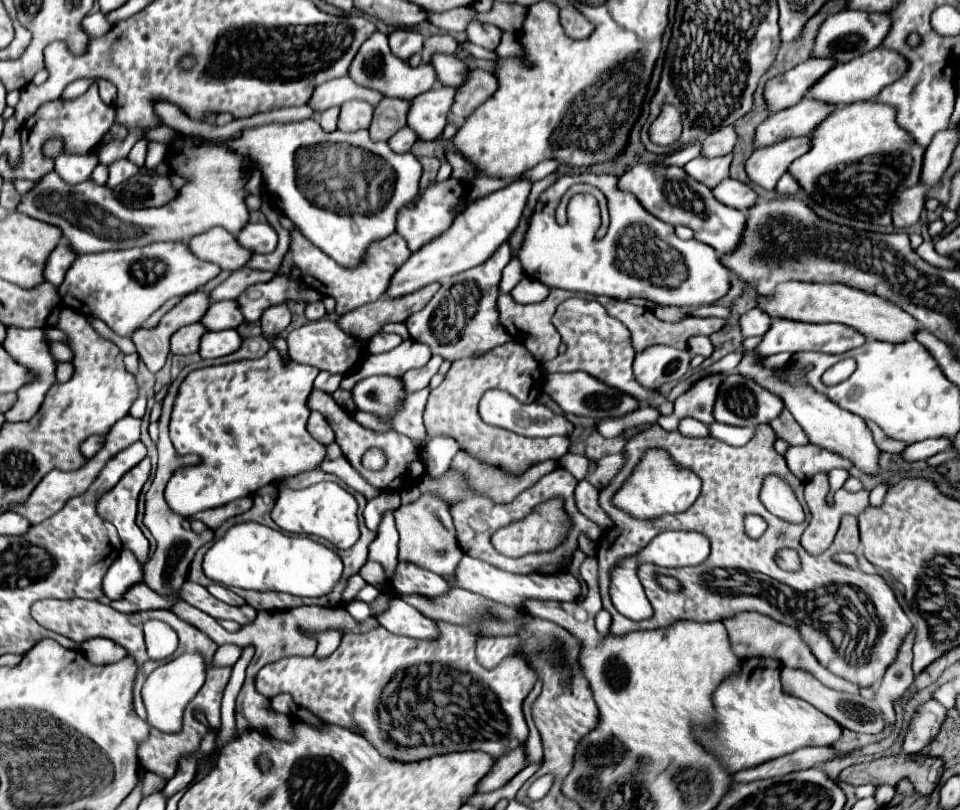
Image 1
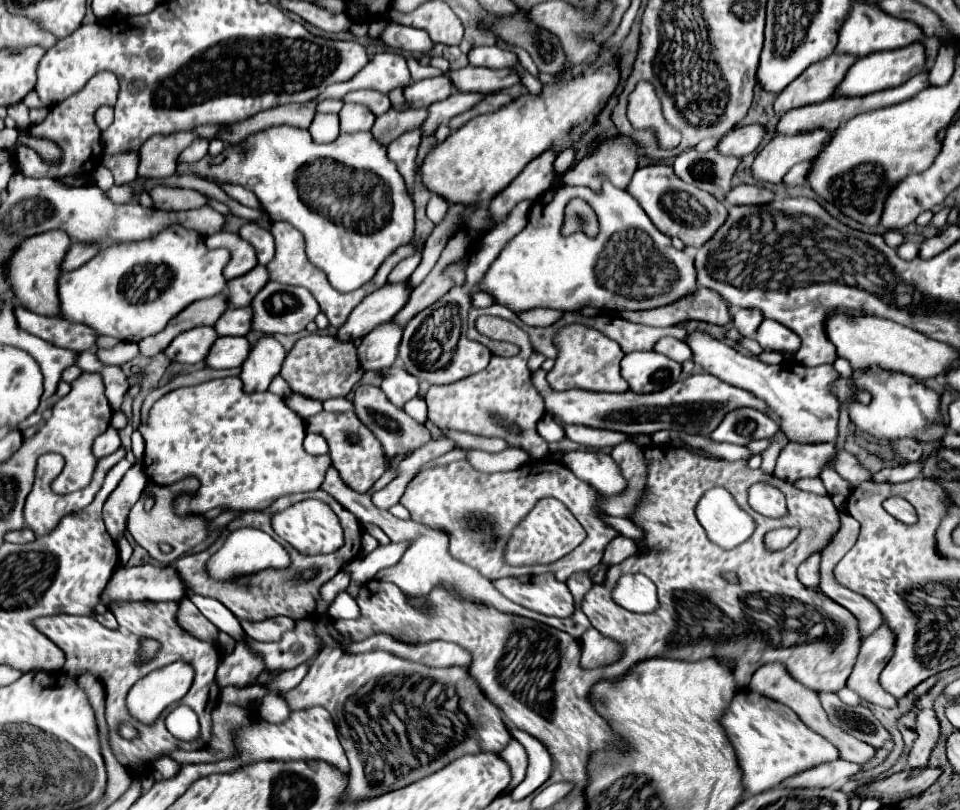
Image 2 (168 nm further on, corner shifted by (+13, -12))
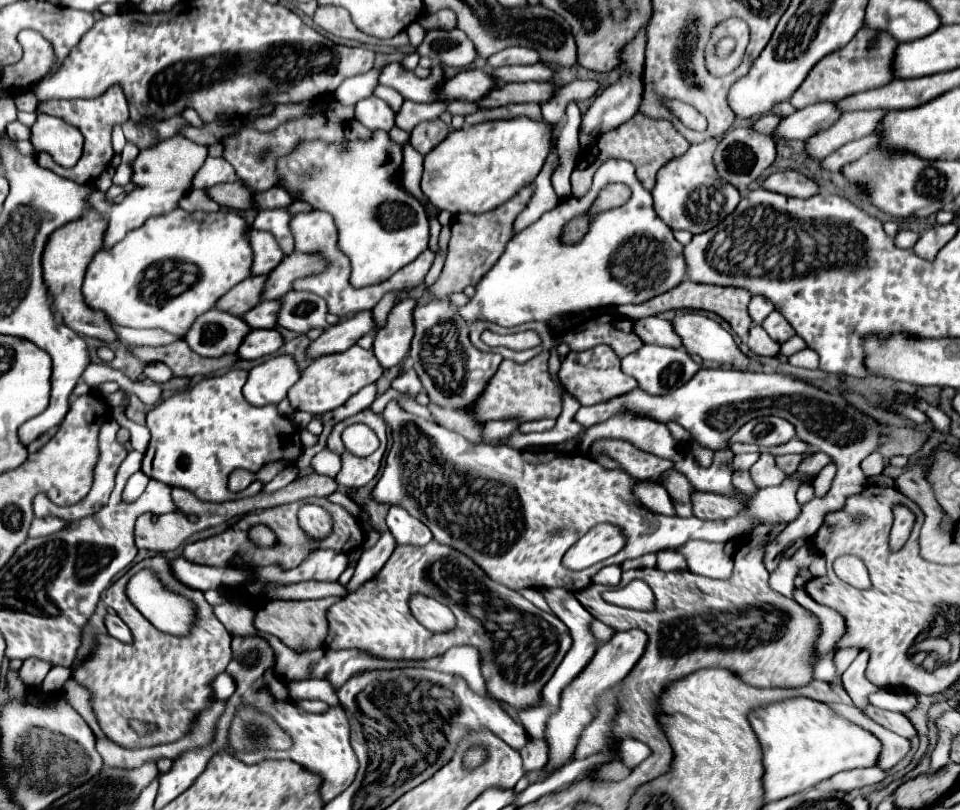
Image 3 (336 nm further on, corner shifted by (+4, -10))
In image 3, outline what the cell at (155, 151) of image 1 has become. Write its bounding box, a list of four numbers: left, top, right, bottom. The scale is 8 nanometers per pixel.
[179,189,219,212]

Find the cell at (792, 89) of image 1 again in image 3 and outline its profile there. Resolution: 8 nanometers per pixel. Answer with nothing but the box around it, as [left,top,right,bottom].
[789,28,897,110]

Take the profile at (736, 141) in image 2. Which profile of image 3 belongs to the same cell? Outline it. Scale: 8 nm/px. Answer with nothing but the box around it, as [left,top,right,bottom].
[773,102,841,140]

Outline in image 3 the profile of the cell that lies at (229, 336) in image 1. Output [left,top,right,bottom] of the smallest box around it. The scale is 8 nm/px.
[237,330,281,360]

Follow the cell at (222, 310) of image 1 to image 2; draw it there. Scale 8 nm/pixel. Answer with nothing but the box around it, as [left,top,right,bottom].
[216,308,252,336]

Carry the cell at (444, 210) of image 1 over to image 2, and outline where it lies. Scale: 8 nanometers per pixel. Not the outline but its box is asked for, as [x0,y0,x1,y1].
[388,250,420,284]

